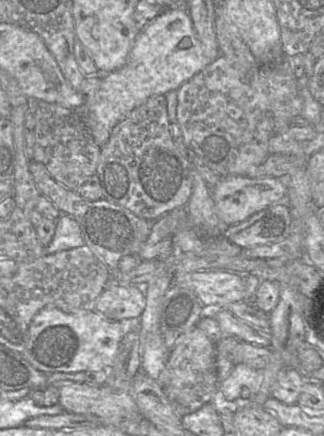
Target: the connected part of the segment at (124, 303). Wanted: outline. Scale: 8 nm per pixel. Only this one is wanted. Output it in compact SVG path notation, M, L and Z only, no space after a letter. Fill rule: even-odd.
M108 283L99 296L95 312L100 312L108 319L125 321L139 319L146 304L144 288L134 285Z

